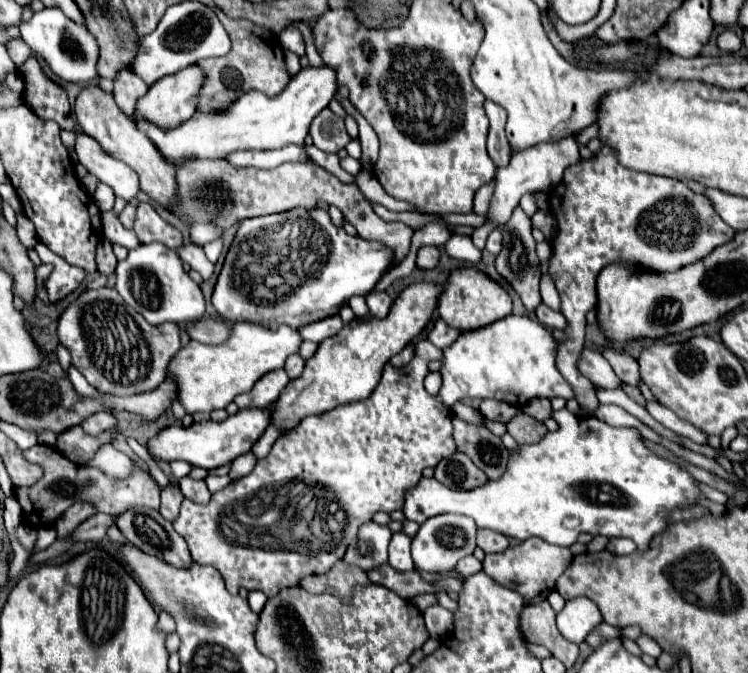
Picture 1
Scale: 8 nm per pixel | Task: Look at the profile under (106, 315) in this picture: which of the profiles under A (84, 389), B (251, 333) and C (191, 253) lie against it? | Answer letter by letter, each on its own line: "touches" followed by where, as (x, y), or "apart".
A: touches (85, 378)
B: touches (170, 360)
C: apart

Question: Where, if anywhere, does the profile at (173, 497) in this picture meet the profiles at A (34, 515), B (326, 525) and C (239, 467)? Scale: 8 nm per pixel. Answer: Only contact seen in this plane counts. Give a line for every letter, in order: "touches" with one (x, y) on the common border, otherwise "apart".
A: touches (160, 499)
B: touches (179, 511)
C: apart

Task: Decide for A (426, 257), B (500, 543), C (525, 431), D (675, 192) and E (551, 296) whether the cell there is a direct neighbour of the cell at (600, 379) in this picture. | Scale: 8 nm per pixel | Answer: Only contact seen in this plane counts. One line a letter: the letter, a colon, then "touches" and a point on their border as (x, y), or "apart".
A: apart
B: apart
C: apart
D: touches (582, 372)
E: apart

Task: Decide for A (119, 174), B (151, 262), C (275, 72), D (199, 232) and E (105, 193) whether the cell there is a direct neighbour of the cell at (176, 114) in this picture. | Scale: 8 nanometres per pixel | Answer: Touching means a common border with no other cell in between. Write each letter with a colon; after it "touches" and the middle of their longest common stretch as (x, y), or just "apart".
A: apart
B: apart
C: touches (203, 84)
D: apart
E: apart

